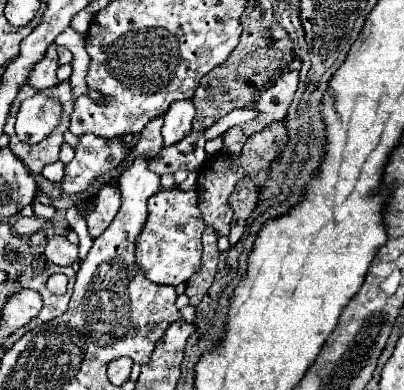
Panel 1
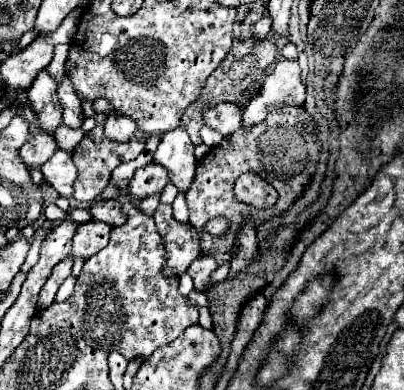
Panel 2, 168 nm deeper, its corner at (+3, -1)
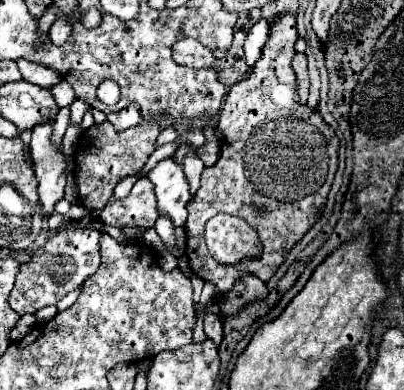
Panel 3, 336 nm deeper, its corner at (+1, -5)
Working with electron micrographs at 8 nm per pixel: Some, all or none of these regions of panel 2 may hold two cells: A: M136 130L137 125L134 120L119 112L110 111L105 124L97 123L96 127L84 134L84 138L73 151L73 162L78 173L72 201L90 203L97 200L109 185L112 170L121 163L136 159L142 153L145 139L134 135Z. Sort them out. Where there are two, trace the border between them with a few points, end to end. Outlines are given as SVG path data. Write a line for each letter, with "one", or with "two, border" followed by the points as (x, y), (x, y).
A: two, border (105, 124), (104, 133), (117, 142), (124, 142), (133, 135)

